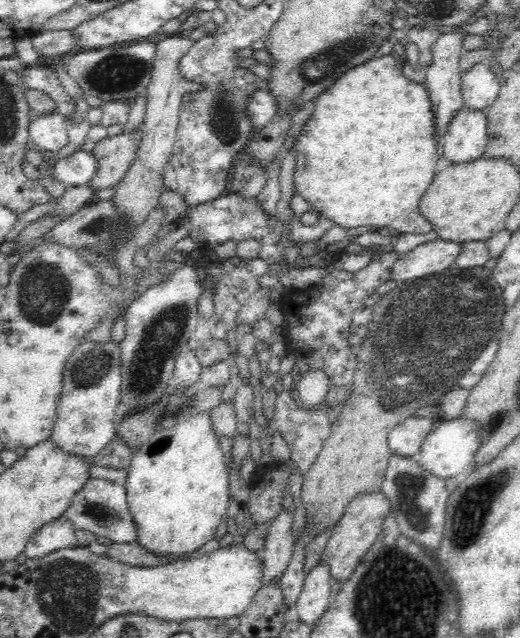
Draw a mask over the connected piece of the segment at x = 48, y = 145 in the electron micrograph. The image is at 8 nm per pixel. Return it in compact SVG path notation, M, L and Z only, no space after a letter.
M57 111L33 116L28 131L29 139L34 141L44 154L58 151L68 142L67 120Z

